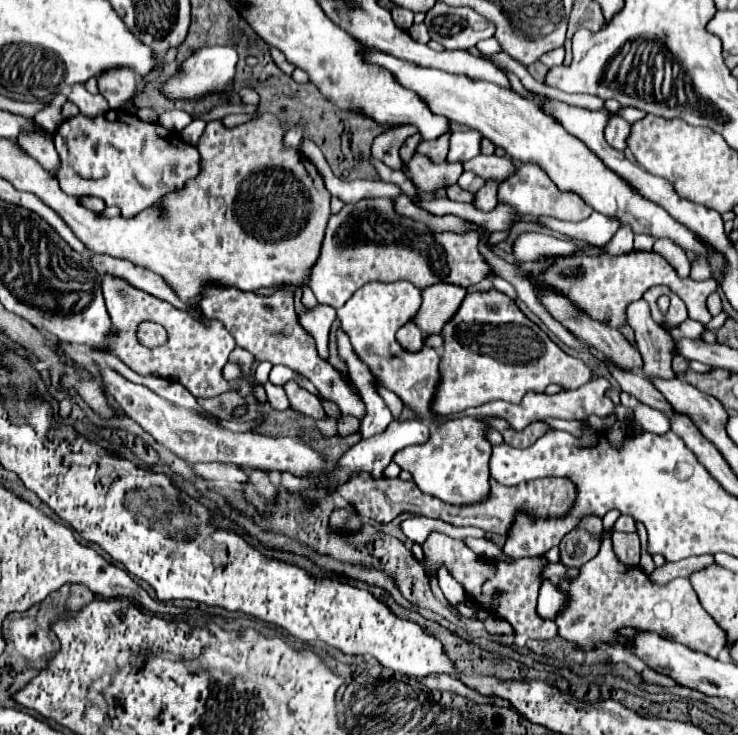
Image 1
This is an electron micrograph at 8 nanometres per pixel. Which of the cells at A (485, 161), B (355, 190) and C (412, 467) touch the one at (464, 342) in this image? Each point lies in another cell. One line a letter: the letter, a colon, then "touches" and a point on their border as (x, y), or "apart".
A: apart
B: apart
C: touches (456, 415)

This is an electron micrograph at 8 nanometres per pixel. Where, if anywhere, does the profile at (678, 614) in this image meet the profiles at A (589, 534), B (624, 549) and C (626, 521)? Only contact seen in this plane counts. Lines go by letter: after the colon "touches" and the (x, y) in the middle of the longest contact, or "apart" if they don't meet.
A: touches (599, 547)
B: touches (616, 556)
C: touches (615, 522)

